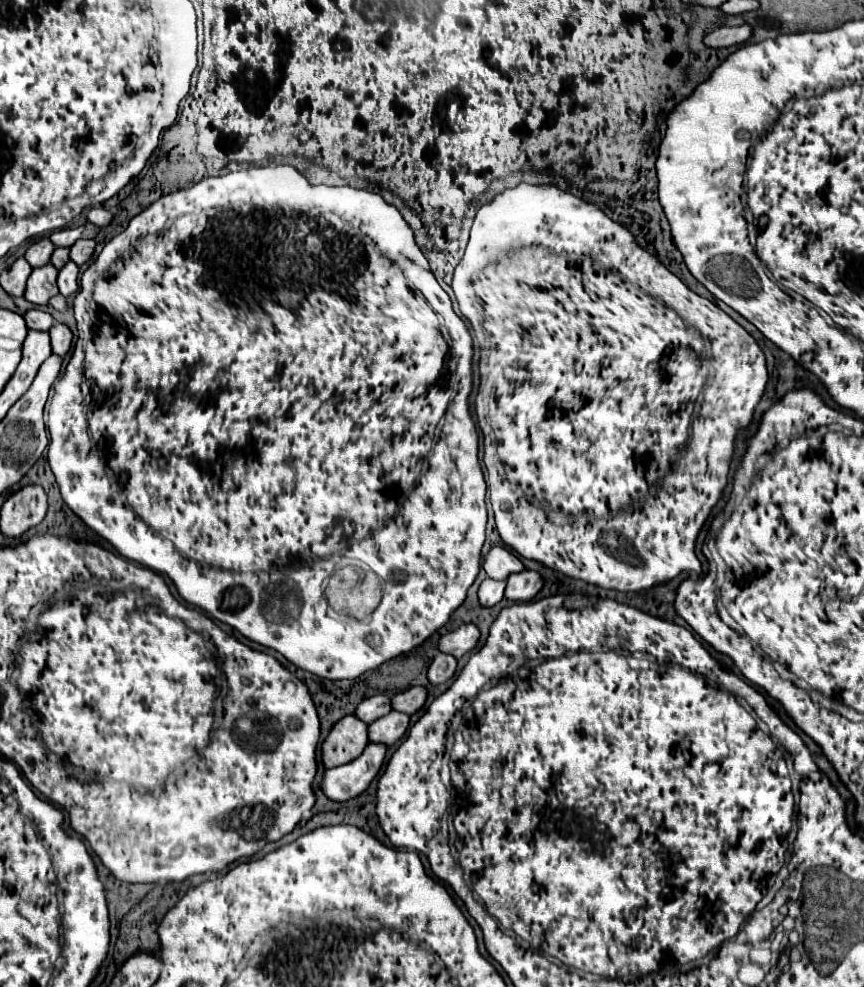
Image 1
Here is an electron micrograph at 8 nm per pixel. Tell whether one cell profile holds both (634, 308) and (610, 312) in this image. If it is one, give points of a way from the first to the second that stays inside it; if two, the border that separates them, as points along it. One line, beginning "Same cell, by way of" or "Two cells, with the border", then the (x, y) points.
Same cell, by way of (620, 324), (609, 315)

